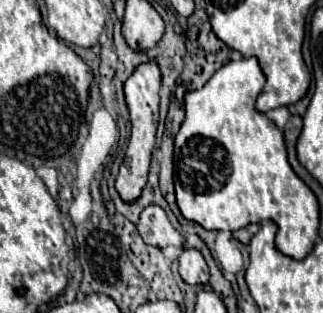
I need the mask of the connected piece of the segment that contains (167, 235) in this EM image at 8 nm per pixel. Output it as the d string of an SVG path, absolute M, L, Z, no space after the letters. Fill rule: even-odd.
M148 205L140 213L138 231L146 243L152 243L156 247L182 247L184 237L172 227L166 211L160 205Z

